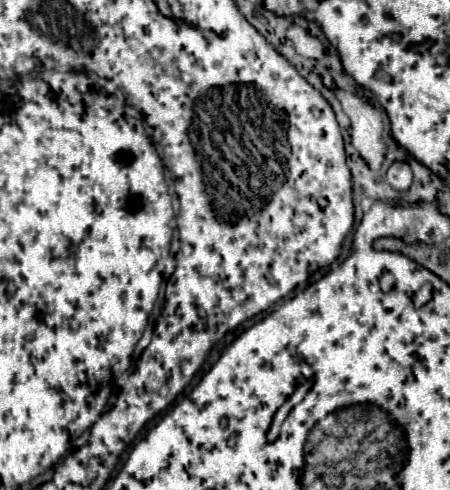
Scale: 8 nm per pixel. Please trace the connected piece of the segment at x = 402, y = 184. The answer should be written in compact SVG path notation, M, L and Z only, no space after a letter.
M396 160L396 162L388 168L388 172L386 172L386 180L388 180L396 190L400 190L400 192L408 190L410 184L412 184L412 170L410 170L408 162Z

